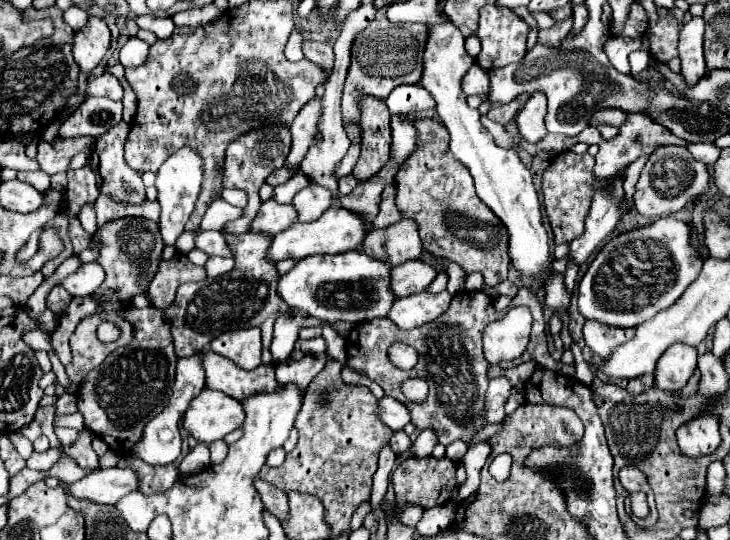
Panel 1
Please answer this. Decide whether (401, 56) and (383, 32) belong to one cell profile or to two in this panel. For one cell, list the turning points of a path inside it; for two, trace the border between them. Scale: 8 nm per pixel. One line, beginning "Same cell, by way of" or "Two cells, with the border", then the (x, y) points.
Same cell, by way of (388, 45)

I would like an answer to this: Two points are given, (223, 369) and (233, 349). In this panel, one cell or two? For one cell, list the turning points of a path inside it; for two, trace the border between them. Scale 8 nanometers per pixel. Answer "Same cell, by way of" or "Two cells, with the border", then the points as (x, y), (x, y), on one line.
Two cells, with the border (207, 350), (224, 356), (239, 366), (239, 368), (243, 368), (243, 370), (254, 370), (262, 363)

